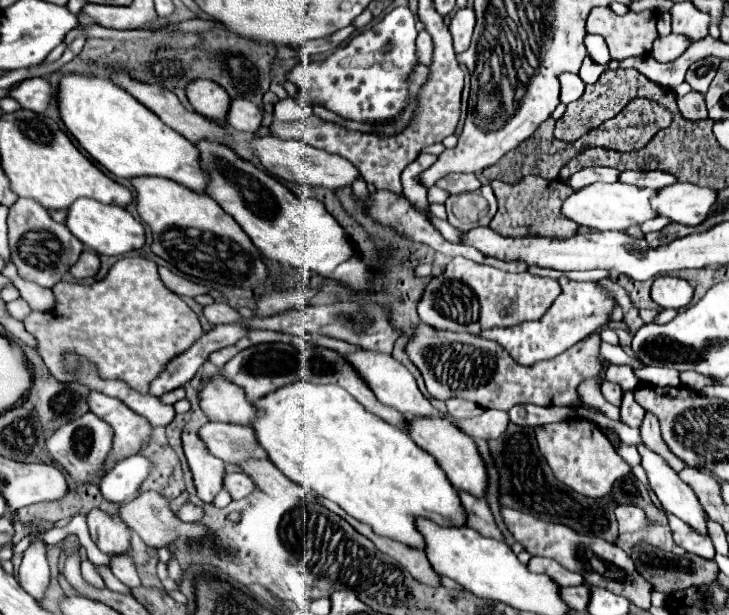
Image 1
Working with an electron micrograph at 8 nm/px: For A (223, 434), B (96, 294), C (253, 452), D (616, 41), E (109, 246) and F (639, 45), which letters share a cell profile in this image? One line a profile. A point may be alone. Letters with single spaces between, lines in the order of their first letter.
A C
B
D F
E

